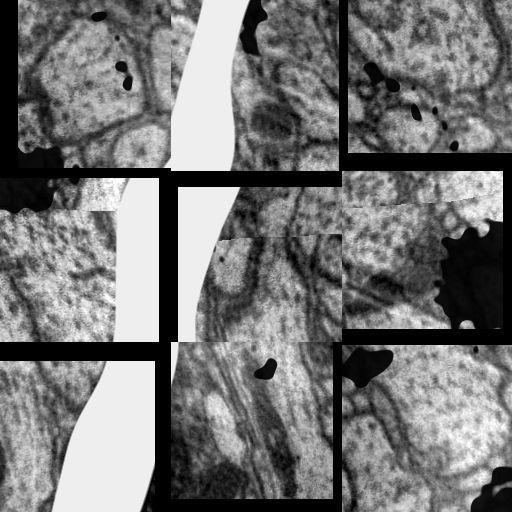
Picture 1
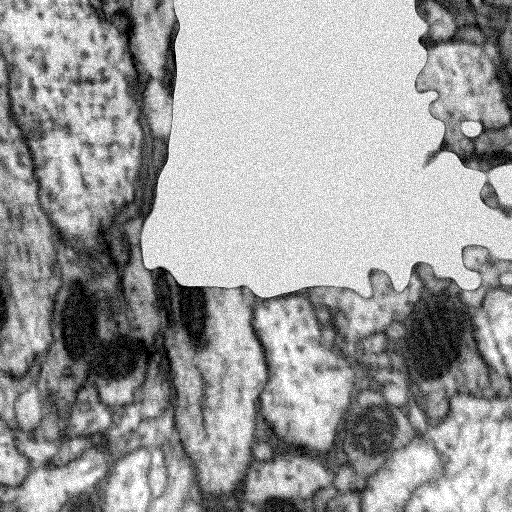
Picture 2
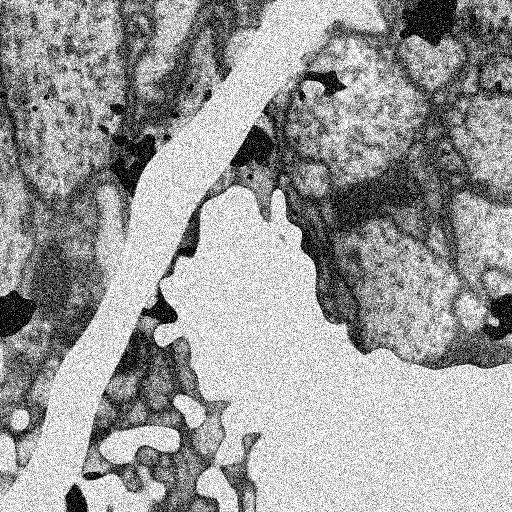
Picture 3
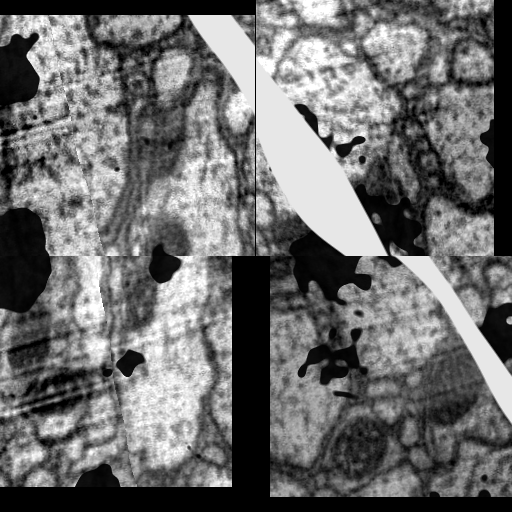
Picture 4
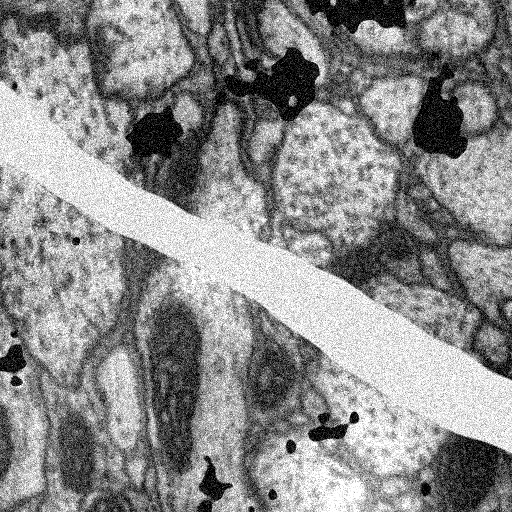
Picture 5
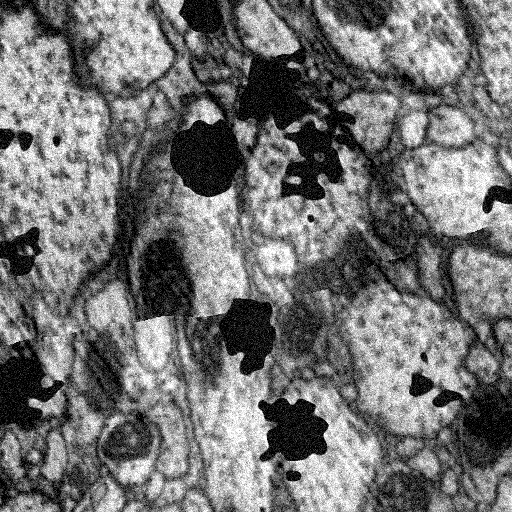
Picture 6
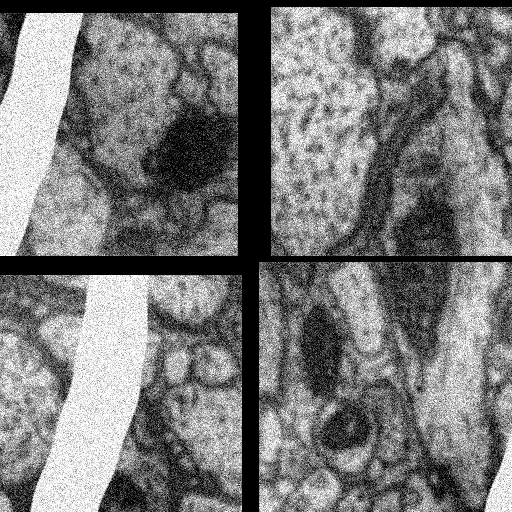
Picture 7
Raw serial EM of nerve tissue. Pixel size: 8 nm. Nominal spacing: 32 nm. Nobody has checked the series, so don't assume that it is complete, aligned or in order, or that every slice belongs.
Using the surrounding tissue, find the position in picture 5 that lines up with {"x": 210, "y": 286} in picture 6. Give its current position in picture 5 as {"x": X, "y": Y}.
{"x": 218, "y": 335}

